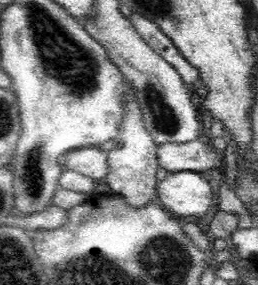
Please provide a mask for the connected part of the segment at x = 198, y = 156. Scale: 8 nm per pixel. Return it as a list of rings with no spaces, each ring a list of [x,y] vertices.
[[[193,140],[189,143],[167,144],[158,149],[158,167],[169,173],[178,171],[201,172],[221,167],[221,157],[215,152],[211,143]]]

